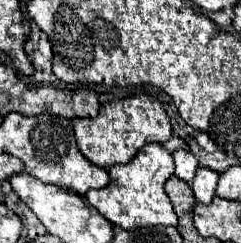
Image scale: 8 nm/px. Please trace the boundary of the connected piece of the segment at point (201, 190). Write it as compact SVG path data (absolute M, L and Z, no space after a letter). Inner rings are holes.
M197 169L197 175L191 181L191 189L193 189L195 199L199 203L209 205L213 201L215 189L217 189L217 179L219 179L219 175L215 171L211 171L211 169Z

